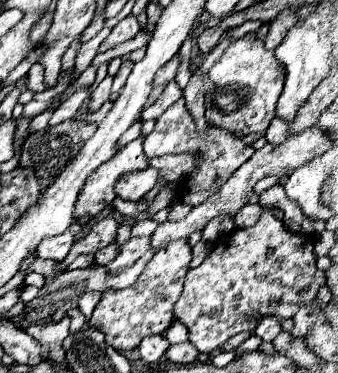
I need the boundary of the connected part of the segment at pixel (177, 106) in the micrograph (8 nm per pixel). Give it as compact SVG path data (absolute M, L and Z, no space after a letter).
M179 98L155 122L153 132L145 136L143 152L147 158L183 153L197 156L197 168L177 184L177 194L179 194L181 202L185 202L189 206L197 206L199 202L205 202L209 198L209 194L211 194L211 190L215 190L215 186L221 186L223 182L227 182L229 174L233 174L241 164L245 164L253 156L255 148L243 144L235 134L231 134L231 130L217 128L213 124L209 124L209 128L203 134L199 134L195 122L191 118L191 112L185 106L185 100Z

